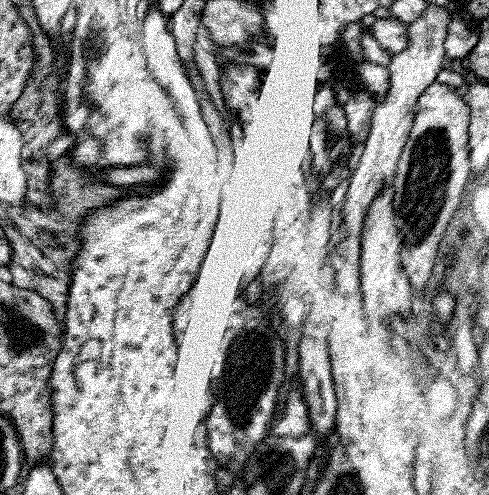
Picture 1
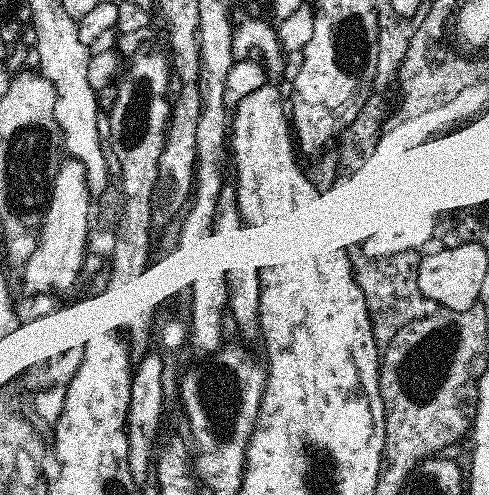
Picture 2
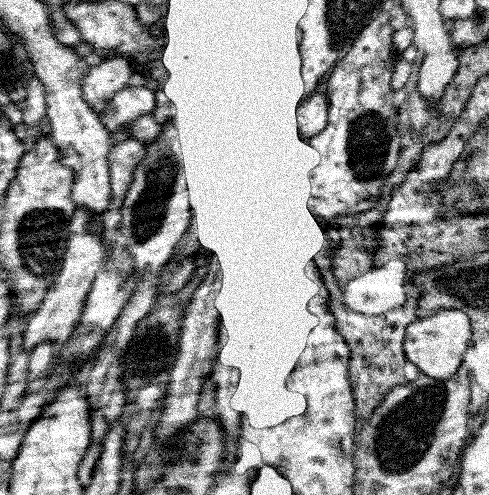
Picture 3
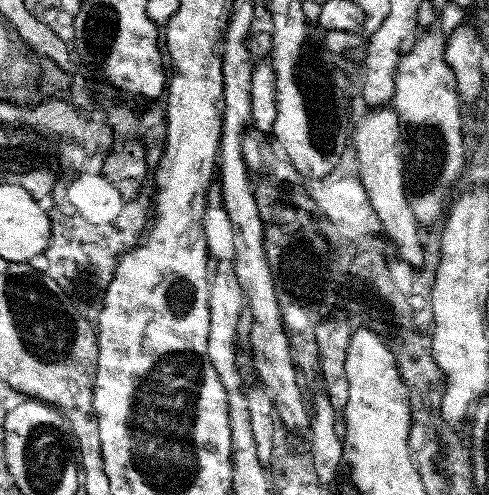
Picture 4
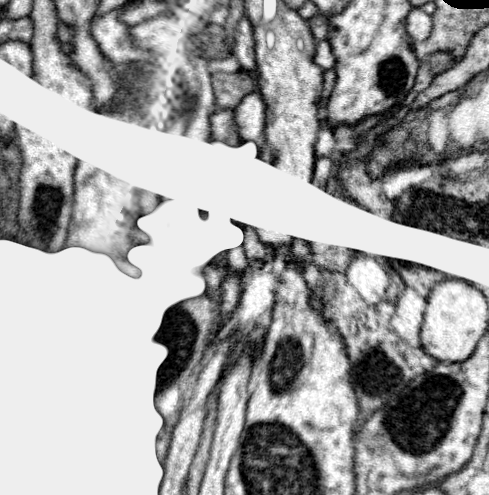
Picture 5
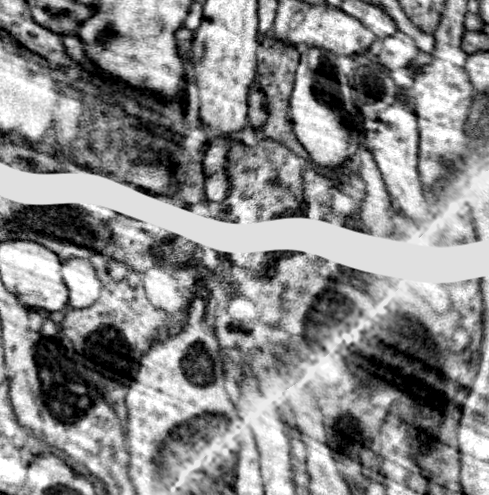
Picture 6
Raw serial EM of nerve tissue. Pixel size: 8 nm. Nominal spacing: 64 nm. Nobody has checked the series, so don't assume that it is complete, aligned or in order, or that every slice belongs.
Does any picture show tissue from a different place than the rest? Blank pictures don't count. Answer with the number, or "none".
none

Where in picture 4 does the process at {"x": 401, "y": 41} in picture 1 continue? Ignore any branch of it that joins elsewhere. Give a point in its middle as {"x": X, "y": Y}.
{"x": 339, "y": 15}

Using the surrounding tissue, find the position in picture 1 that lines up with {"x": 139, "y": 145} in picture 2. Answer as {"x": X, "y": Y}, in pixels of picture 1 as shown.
{"x": 325, "y": 167}

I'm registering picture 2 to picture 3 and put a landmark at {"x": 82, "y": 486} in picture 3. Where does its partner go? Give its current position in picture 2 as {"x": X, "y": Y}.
{"x": 126, "y": 436}

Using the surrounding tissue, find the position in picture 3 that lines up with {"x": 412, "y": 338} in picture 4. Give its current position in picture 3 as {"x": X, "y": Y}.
{"x": 19, "y": 411}

